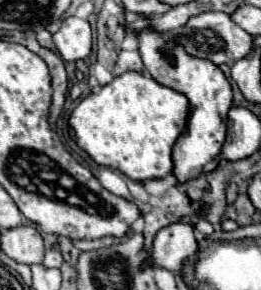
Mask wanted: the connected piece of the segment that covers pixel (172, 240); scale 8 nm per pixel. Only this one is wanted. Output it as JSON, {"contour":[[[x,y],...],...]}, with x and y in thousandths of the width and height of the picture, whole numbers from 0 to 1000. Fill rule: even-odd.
{"contour":[[[674,766],[636,786],[621,786],[598,821],[582,869],[567,876],[567,897],[552,917],[613,917],[651,938],[682,938],[705,897],[720,897],[736,876],[751,876],[759,841],[743,821],[736,766]]]}

